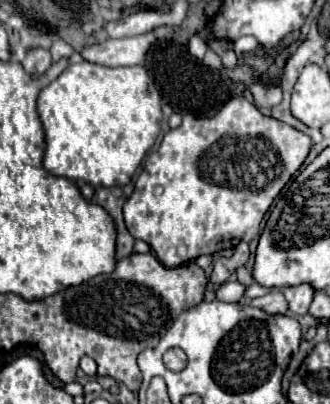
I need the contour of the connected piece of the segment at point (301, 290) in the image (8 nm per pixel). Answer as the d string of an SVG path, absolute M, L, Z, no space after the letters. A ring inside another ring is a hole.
M302 283L302 285L294 285L294 287L286 287L286 289L282 289L282 293L290 305L290 311L294 311L298 315L308 313L308 307L314 299L314 287L312 285Z

